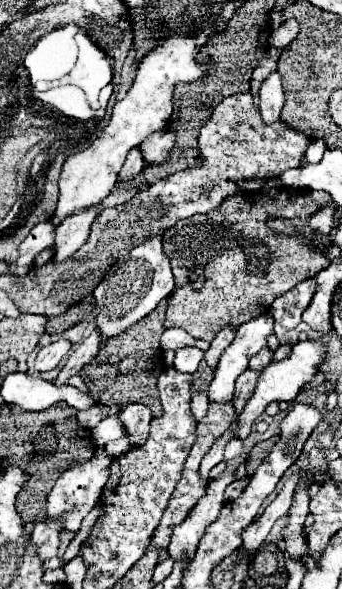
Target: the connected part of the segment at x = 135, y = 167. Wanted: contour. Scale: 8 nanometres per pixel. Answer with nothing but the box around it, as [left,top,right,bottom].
[120,147,144,179]

